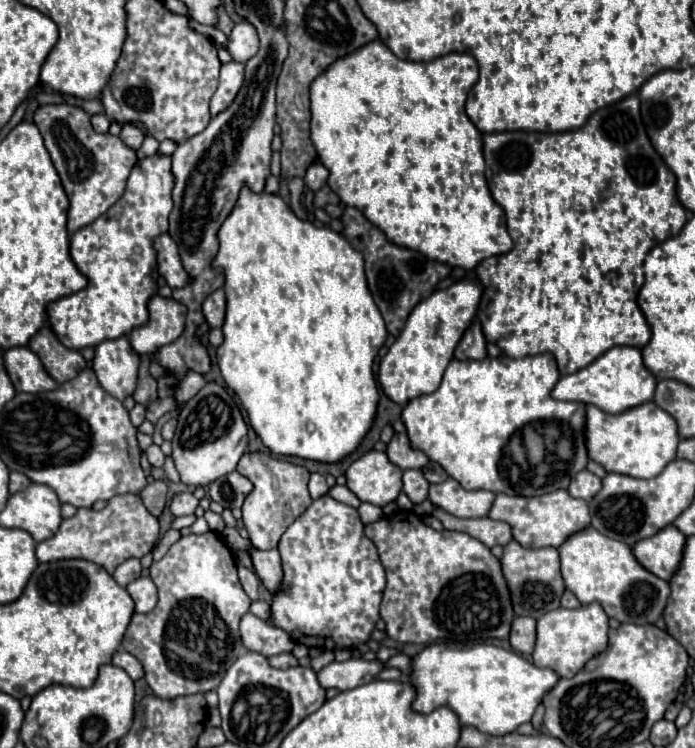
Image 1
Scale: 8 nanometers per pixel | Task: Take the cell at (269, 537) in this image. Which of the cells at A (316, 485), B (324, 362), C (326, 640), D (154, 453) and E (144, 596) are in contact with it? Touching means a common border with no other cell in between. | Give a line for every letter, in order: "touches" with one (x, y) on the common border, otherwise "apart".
A: touches (308, 487)
B: touches (274, 455)
C: touches (291, 522)
D: apart
E: apart

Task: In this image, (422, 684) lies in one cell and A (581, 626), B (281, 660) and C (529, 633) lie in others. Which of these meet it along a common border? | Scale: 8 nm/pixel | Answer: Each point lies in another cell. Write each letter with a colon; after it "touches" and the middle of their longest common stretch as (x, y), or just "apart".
A: touches (544, 667)
B: apart
C: touches (519, 652)

